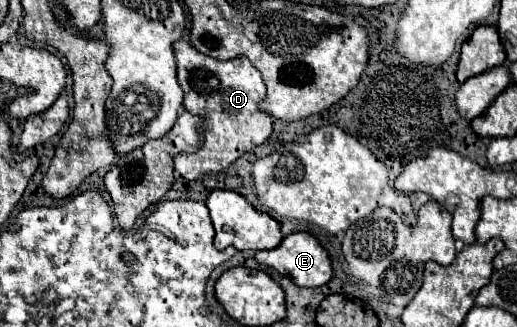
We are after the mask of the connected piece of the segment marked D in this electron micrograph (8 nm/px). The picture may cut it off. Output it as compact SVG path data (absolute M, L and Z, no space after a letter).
M184 39L174 43L174 53L178 61L178 83L184 91L186 109L194 115L206 115L202 149L174 157L174 167L180 177L192 181L204 173L226 169L242 153L268 141L272 135L274 117L260 109L260 103L266 99L266 87L260 71L254 69L246 57L218 61L202 55Z

